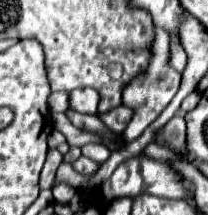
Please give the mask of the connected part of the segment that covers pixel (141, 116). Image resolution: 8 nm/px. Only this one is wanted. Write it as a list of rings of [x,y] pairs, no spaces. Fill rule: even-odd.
[[[155,28],[155,40],[151,40],[151,58],[149,58],[147,70],[143,70],[143,74],[139,74],[139,78],[133,78],[123,90],[123,106],[131,108],[135,112],[127,130],[125,130],[127,142],[139,138],[145,132],[145,128],[157,120],[157,116],[165,110],[165,106],[173,100],[173,96],[179,90],[181,74],[175,72],[171,66],[167,66],[167,62],[169,62],[167,46],[169,46],[169,36],[163,30]],[[159,48],[163,48],[163,50],[159,50]]]

